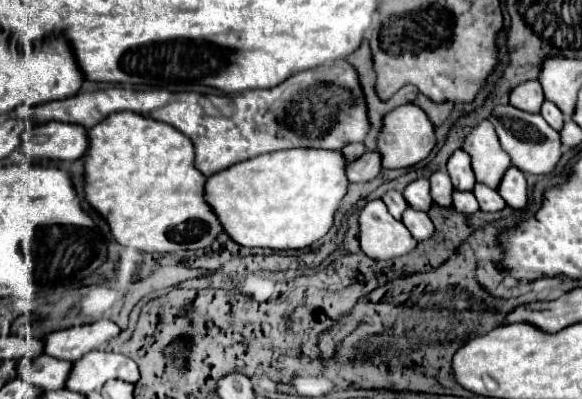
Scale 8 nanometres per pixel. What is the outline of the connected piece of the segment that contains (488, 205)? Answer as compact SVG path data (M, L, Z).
M476 183L476 187L474 187L472 193L476 195L476 199L478 199L482 211L496 213L496 211L502 211L502 209L506 207L506 203L504 203L504 199L500 197L500 193L494 191L494 189L490 189L490 187L486 187L486 185Z

